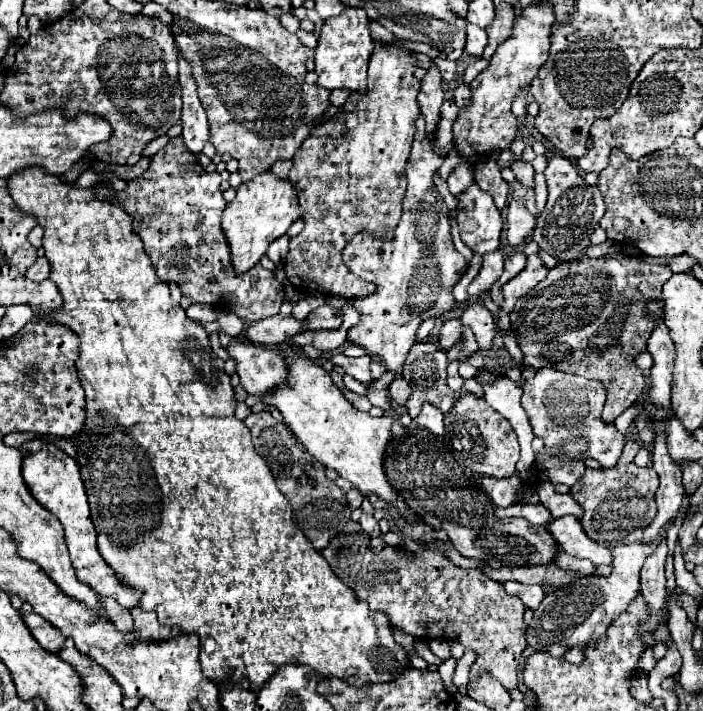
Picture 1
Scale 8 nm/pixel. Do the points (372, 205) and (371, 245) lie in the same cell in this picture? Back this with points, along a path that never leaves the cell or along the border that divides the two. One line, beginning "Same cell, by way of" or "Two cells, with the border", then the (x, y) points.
Two cells, with the border (344, 250), (351, 236), (360, 233), (369, 233), (383, 237), (391, 236), (394, 227), (399, 223), (400, 219)

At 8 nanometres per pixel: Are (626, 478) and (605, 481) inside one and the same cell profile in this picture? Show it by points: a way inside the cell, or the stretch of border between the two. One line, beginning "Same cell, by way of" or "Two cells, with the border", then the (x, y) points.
Same cell, by way of (610, 484)

